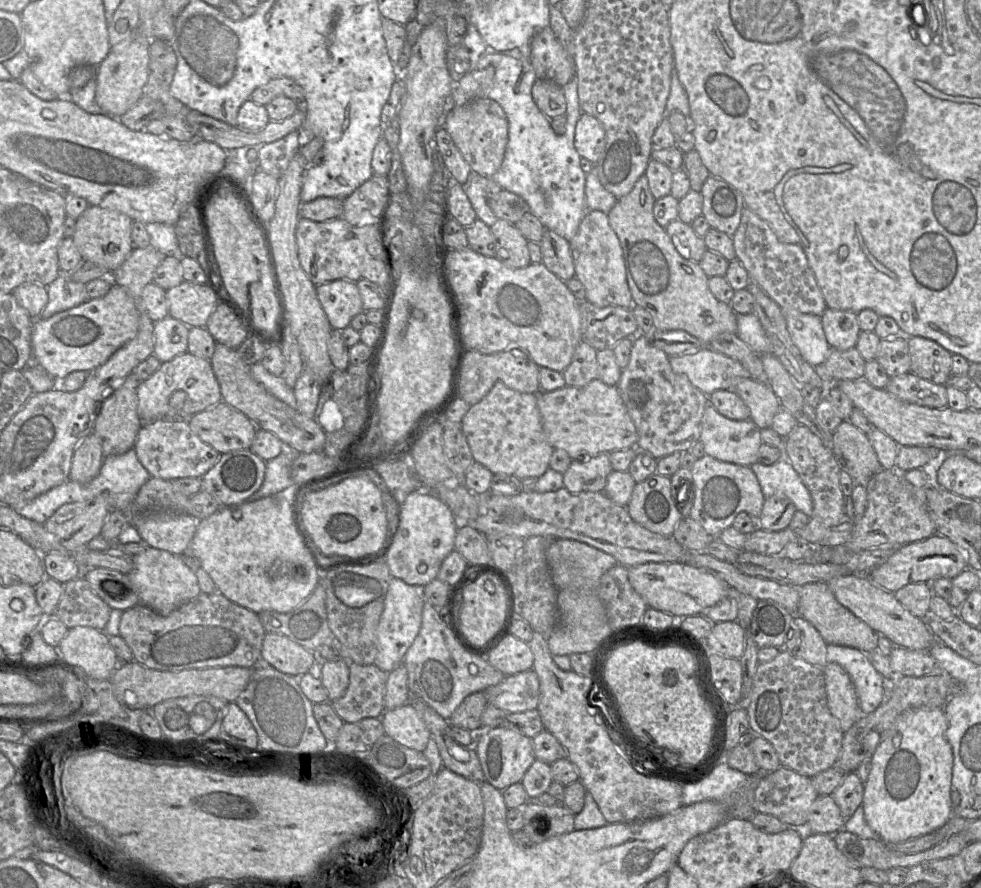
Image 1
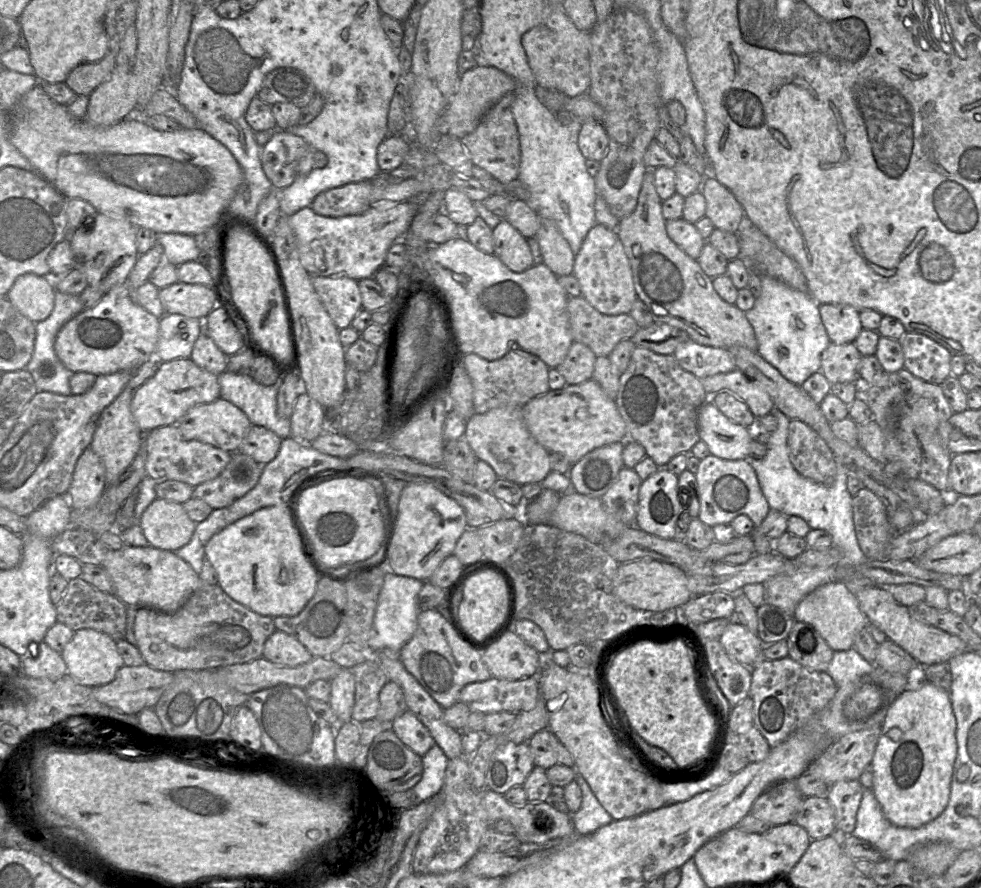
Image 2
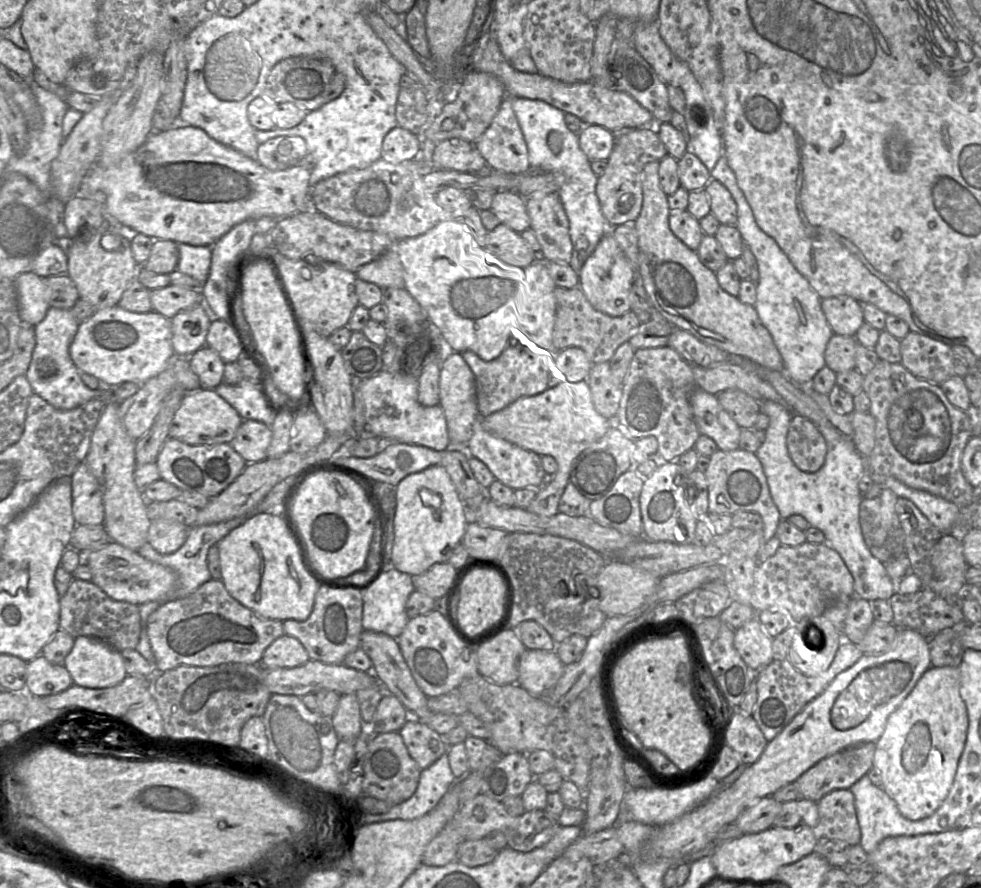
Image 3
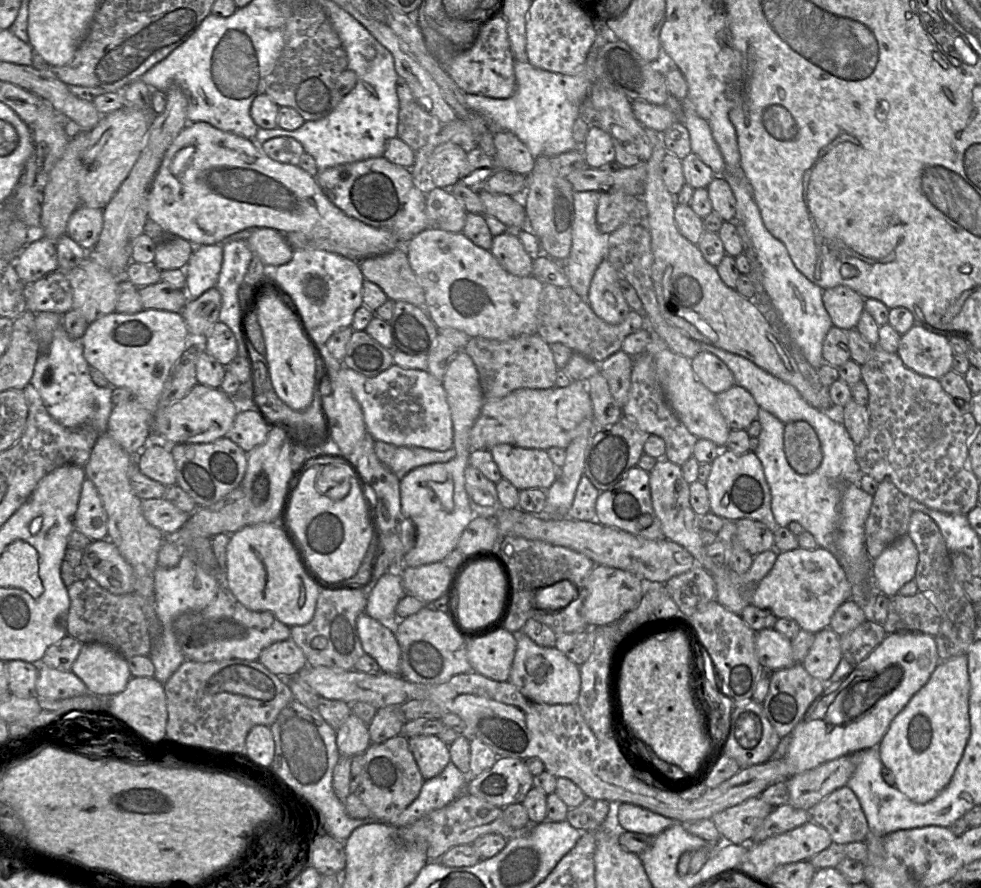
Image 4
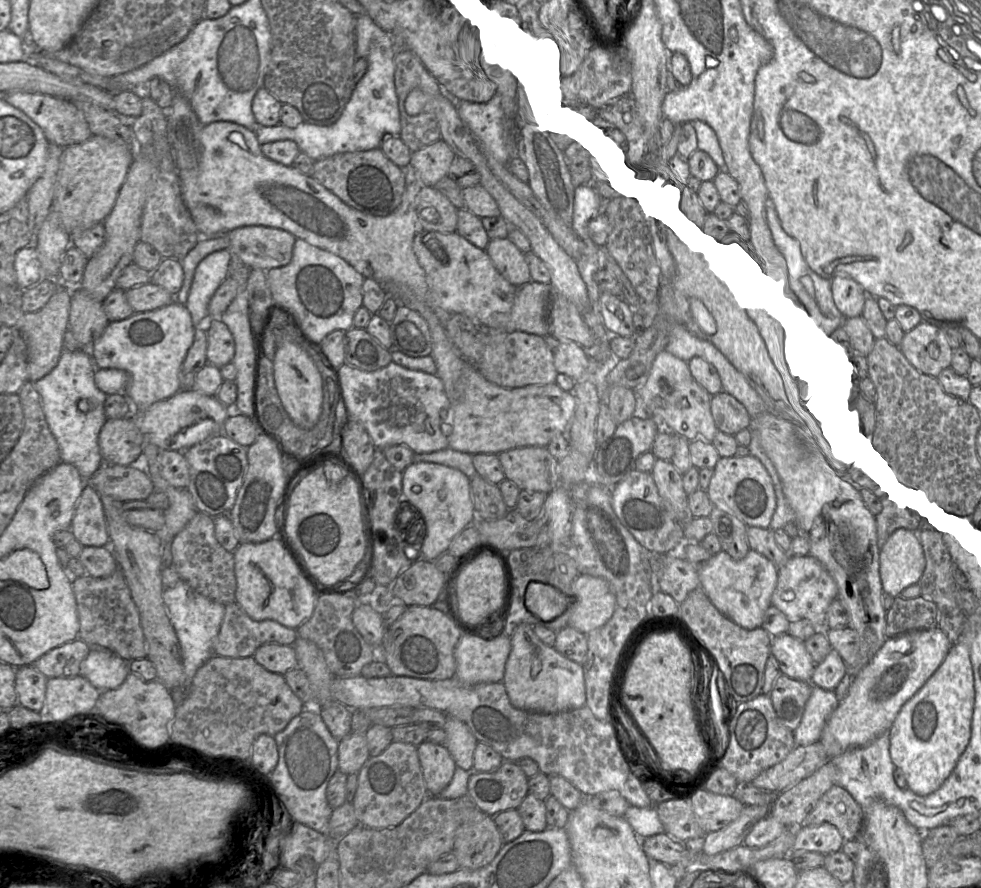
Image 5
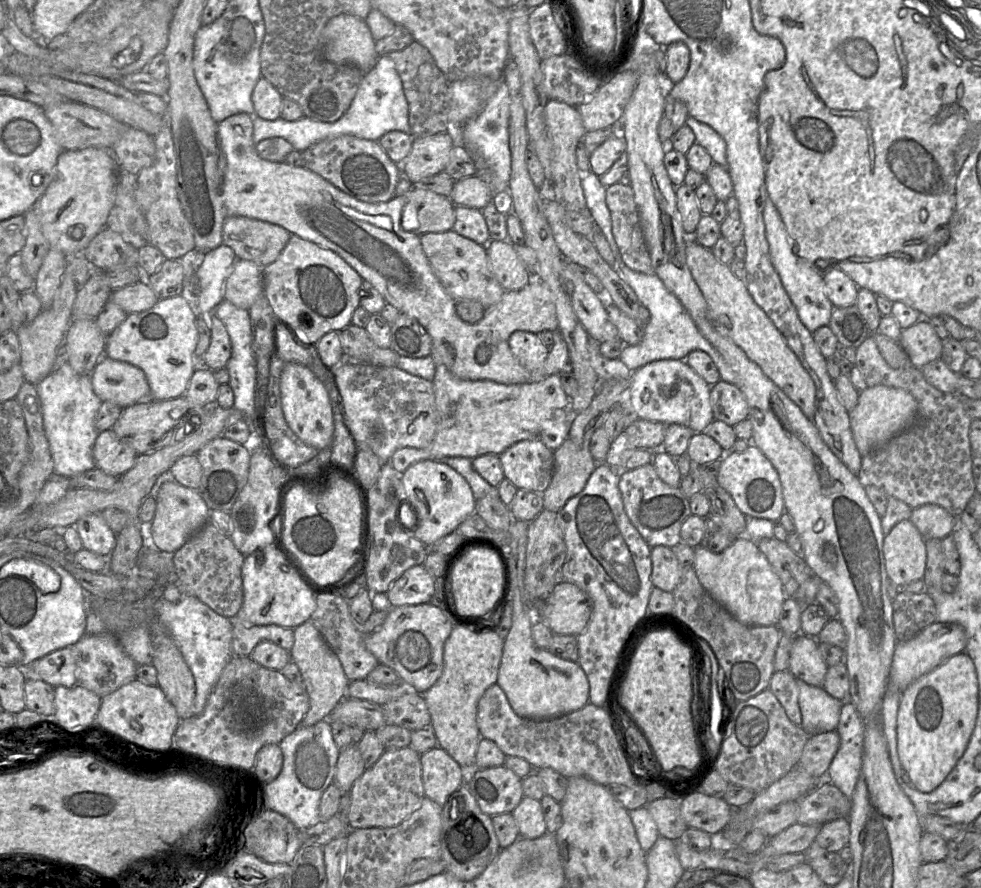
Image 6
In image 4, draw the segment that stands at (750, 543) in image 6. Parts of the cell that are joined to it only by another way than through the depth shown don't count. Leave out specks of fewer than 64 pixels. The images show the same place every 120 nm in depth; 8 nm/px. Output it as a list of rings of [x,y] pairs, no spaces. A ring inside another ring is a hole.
[[[776,549],[765,551],[753,557],[750,569],[744,574],[737,574],[726,565],[717,566],[711,576],[716,586],[716,602],[736,615],[741,615],[743,609],[750,605],[753,593],[759,582],[771,571],[778,556]]]

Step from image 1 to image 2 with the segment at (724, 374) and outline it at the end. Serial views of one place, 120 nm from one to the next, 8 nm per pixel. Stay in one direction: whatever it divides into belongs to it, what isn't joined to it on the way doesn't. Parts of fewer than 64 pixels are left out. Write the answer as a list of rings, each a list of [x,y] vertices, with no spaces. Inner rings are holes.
[[[691,339],[679,344],[673,356],[682,369],[699,379],[737,369],[728,349],[702,345]]]

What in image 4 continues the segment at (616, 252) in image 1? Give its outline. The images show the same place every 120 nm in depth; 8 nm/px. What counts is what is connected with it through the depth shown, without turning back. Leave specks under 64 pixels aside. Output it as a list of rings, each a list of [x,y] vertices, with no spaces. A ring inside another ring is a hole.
[[[605,258],[593,275],[587,297],[594,313],[612,325],[622,323],[631,310],[622,294],[620,278],[621,275]]]

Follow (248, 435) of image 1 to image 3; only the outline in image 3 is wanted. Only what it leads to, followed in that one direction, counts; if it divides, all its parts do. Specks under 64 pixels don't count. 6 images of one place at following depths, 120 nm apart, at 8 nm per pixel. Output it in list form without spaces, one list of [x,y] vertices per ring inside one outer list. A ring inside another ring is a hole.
[[[214,389],[187,392],[172,420],[169,435],[190,445],[231,443],[243,419]]]

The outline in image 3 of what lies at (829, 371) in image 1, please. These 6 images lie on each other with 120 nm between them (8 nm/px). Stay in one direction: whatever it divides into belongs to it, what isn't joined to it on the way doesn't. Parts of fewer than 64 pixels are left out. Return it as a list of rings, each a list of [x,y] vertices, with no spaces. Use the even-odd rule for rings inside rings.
[[[833,334],[824,353],[825,366],[835,373],[855,369],[856,340],[852,336]]]

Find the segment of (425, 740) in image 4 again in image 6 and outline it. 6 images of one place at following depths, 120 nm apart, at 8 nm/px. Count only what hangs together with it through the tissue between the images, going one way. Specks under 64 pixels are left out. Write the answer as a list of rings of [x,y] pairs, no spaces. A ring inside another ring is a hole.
[[[436,746],[420,755],[424,794],[443,807],[463,783],[463,769],[444,749]]]

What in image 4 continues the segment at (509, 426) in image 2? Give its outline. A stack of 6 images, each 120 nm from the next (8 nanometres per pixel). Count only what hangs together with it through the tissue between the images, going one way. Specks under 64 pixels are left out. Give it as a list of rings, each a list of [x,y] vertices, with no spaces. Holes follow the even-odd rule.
[[[498,444],[489,451],[502,479],[509,481],[519,491],[547,490],[558,478],[559,468],[545,450]]]

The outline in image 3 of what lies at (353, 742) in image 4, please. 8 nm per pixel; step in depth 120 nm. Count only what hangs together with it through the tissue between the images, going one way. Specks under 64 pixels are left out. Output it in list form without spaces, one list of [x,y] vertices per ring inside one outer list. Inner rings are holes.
[[[356,694],[341,695],[336,711],[330,719],[339,739],[355,740],[362,729],[360,708]]]

